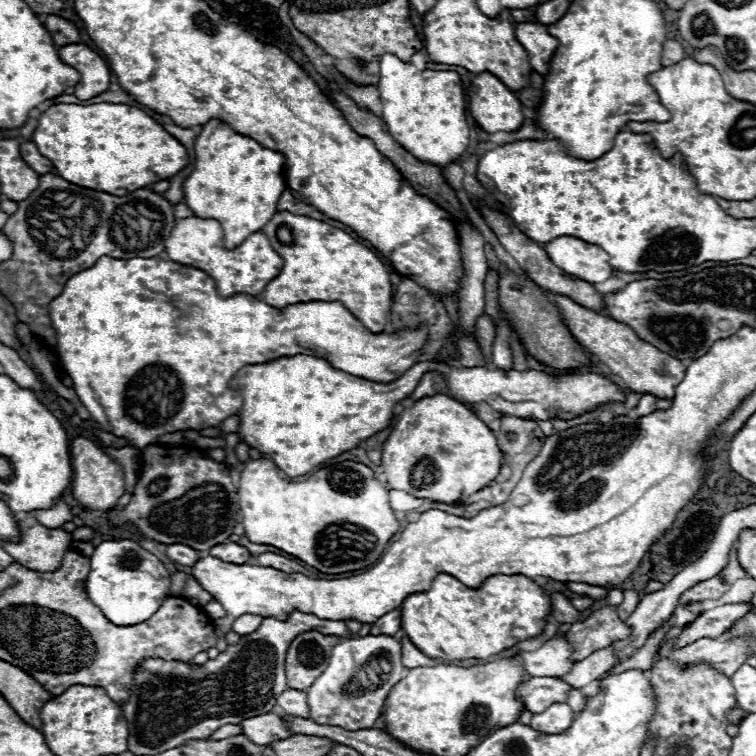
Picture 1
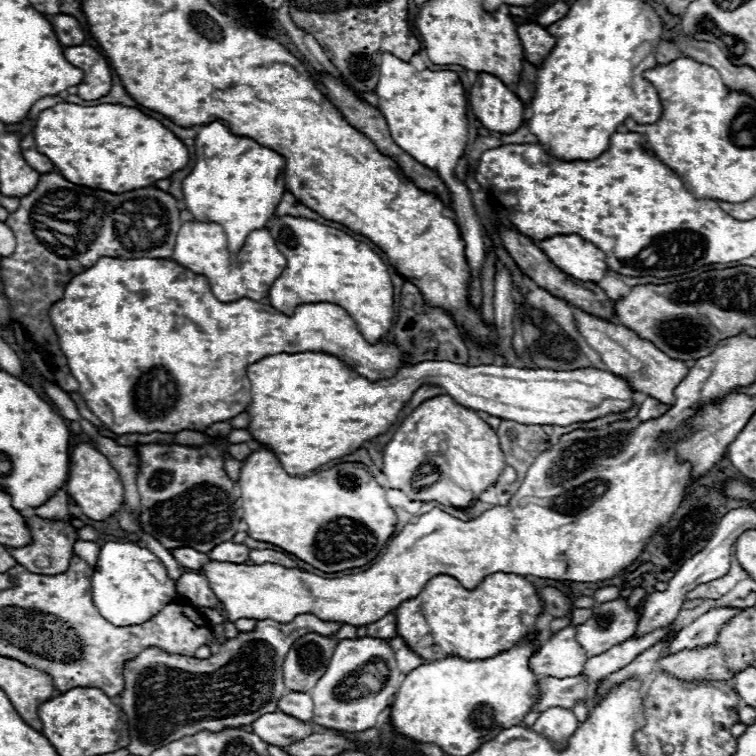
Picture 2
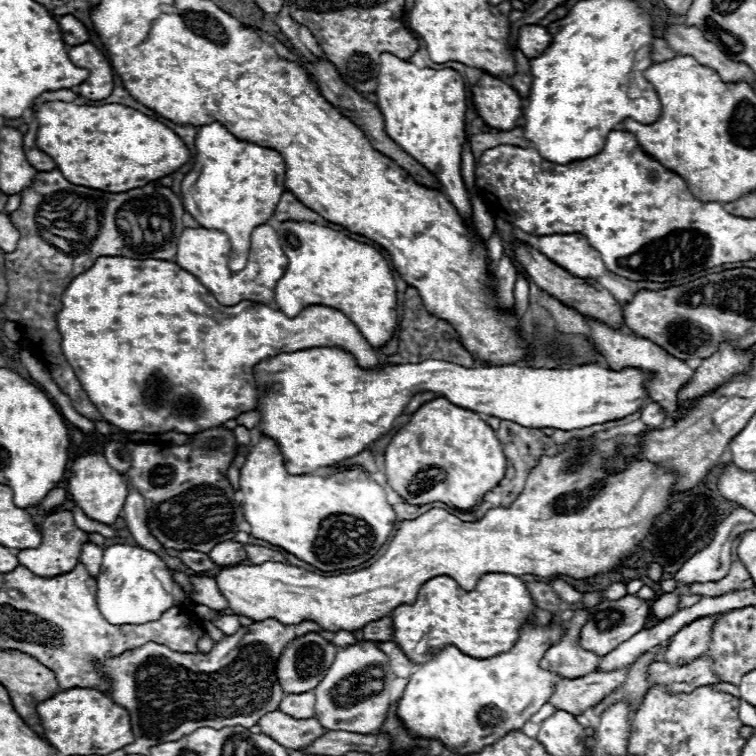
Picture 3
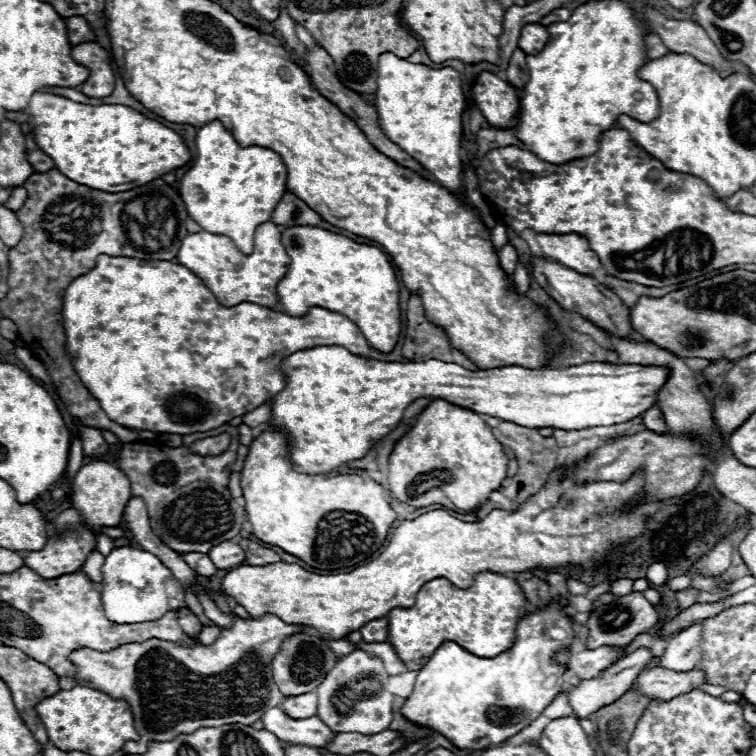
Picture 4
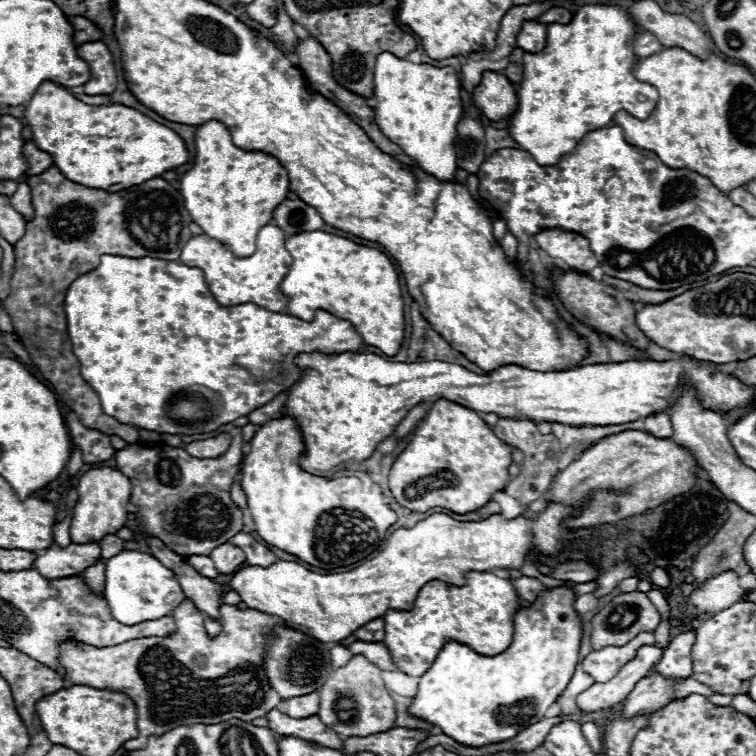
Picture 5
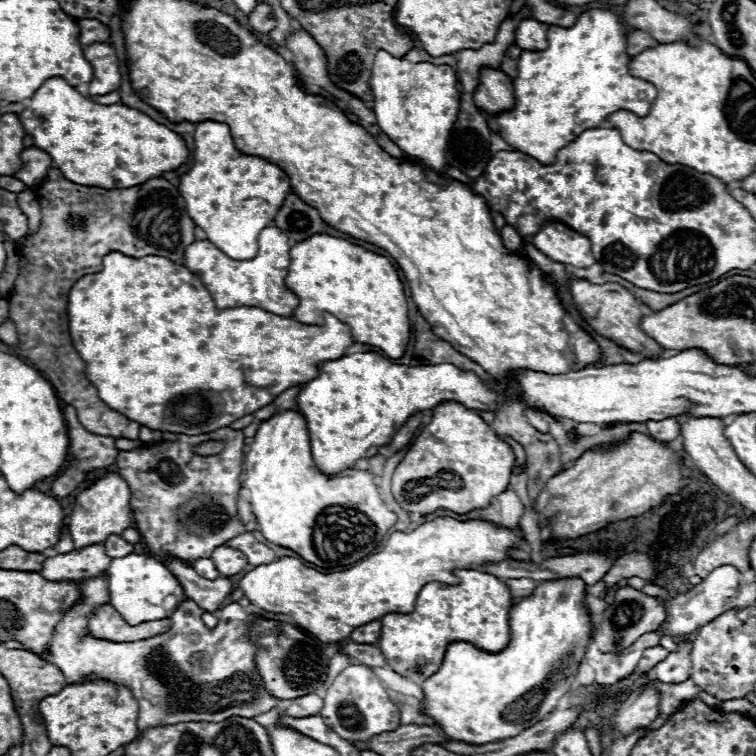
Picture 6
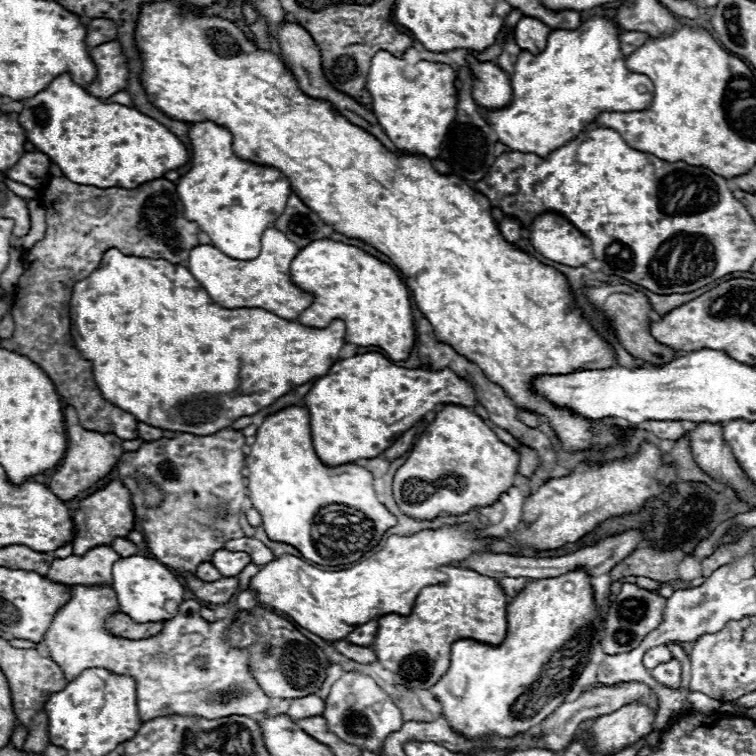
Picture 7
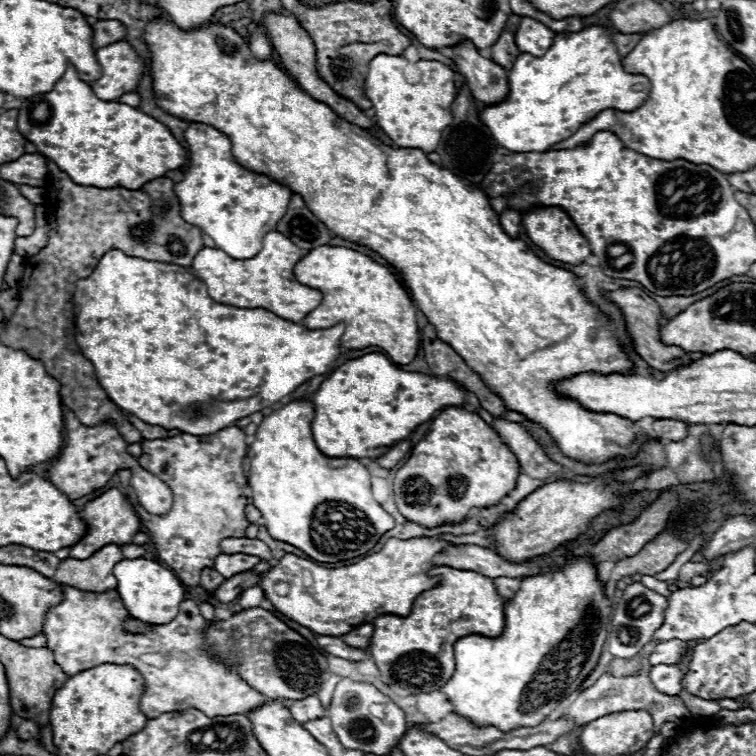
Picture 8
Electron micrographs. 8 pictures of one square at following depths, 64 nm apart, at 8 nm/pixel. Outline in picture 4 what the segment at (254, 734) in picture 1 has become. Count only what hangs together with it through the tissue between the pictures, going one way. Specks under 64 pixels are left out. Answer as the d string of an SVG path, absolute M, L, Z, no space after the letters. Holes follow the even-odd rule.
M278 706L268 710L268 714L262 716L264 728L276 738L280 738L286 744L306 744L306 746L324 746L332 742L332 730L318 718L290 718L286 716Z

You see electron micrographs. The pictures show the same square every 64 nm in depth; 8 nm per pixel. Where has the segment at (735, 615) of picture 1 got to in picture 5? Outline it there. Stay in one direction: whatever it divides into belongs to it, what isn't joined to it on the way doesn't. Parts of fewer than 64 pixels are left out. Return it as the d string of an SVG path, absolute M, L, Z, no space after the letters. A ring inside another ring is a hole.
M688 630L670 640L660 662L652 672L664 674L664 678L688 678L692 674L692 648L696 642L696 632Z

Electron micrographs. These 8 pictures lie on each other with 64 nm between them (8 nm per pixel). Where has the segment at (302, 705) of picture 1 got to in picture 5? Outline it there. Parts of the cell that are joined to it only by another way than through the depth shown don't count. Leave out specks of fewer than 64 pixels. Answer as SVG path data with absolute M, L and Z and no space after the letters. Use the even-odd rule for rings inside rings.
M312 692L312 694L304 694L304 696L296 696L296 698L284 699L277 709L292 718L308 718L308 716L318 714L320 696L316 692Z

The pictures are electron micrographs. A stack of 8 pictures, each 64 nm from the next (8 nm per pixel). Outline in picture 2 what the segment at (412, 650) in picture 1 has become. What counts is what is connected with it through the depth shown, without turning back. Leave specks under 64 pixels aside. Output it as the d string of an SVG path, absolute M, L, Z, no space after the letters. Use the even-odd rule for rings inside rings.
M398 636L390 640L390 646L392 646L394 654L396 654L396 664L398 664L398 668L400 668L402 674L408 674L410 670L414 670L416 666L420 666L424 662L412 650L408 650L408 646L404 644L404 640L398 638Z

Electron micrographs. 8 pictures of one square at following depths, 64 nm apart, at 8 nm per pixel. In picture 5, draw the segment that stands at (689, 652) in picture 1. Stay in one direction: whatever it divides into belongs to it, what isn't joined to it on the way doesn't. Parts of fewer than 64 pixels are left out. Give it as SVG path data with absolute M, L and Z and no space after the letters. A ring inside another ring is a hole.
M650 674L642 678L624 700L624 716L634 718L638 714L644 714L648 718L652 712L660 710L670 702L672 684L674 680L666 680L660 674Z

